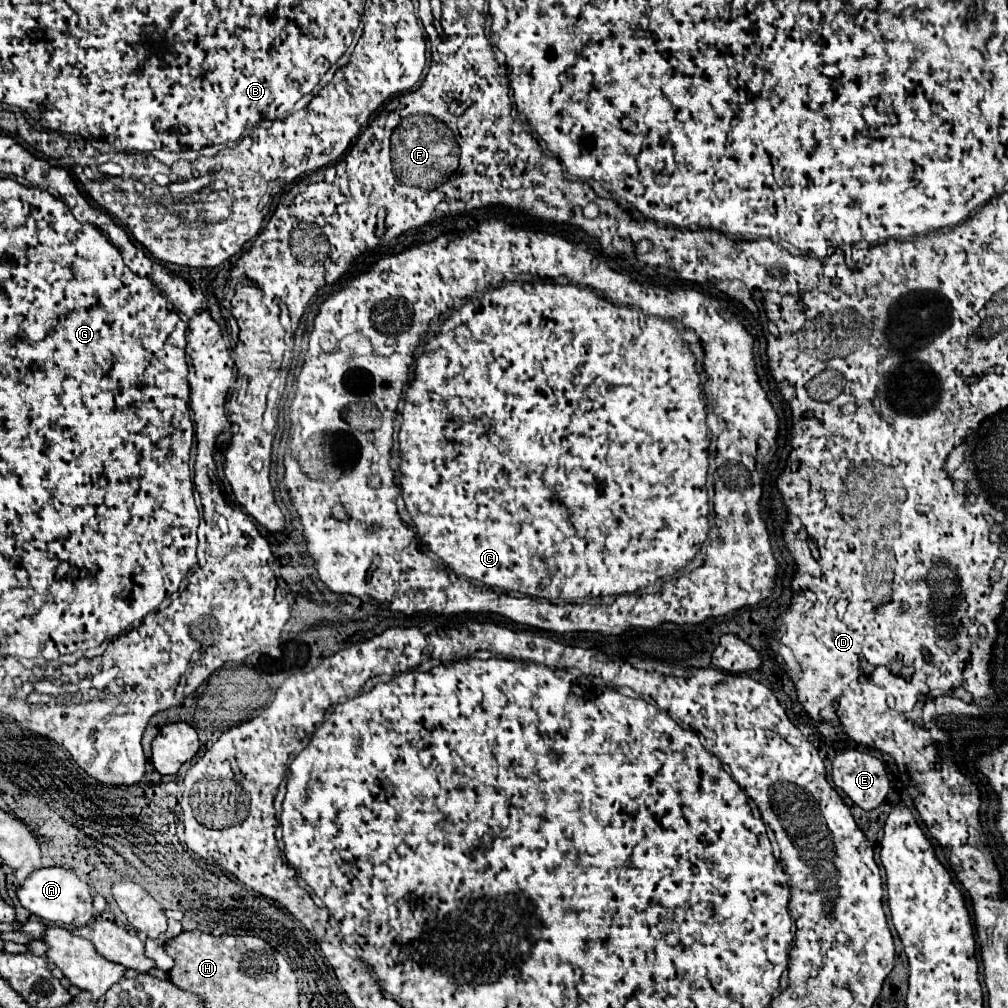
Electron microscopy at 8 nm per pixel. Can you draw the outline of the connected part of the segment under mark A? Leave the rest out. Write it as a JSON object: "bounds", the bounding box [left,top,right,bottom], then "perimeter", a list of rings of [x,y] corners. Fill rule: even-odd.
{"bounds":[17,868,95,926],"perimeter":[[[39,868],[33,874],[25,878],[25,882],[17,888],[17,898],[31,914],[43,918],[45,922],[55,924],[67,924],[67,926],[83,926],[87,924],[95,910],[93,910],[93,898],[89,892],[89,886],[81,882],[71,870],[67,868]]]}

